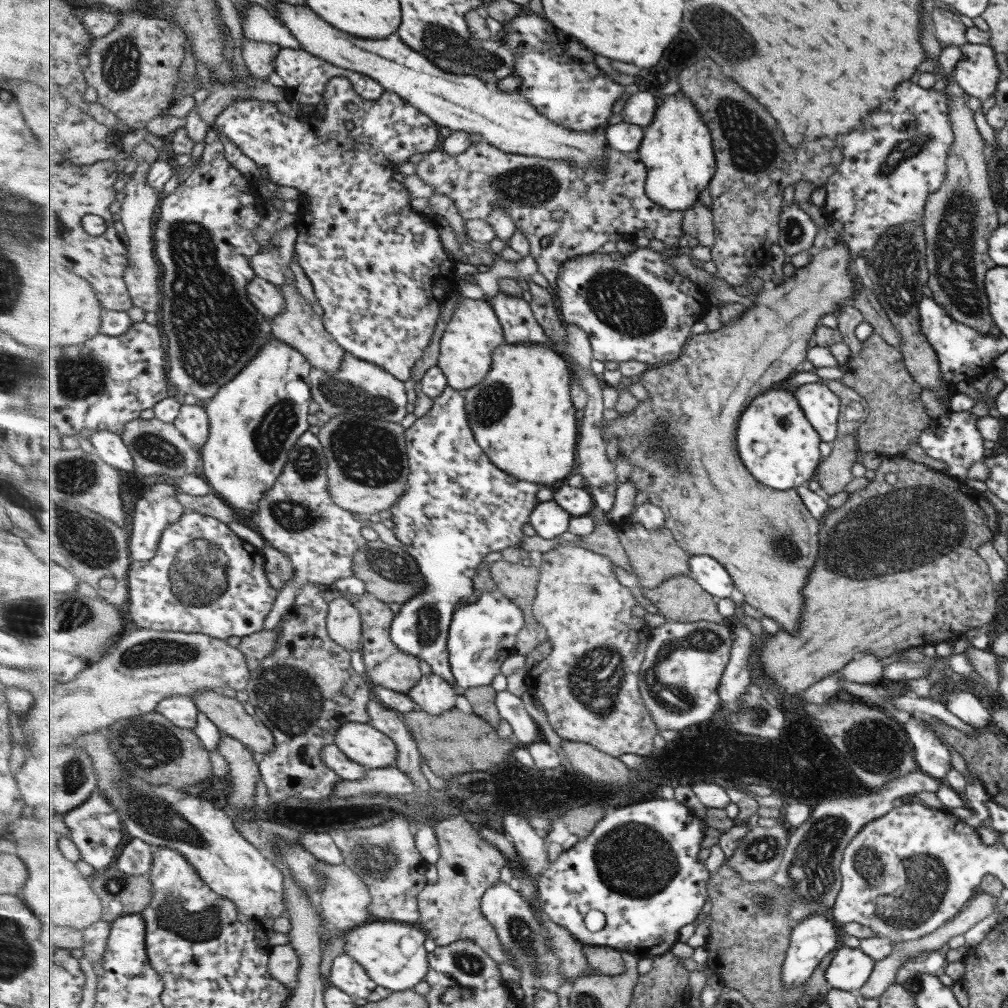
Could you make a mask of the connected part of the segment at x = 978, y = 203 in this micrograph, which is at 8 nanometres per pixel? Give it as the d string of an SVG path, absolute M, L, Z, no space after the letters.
M938 61L933 74L937 80L947 83L943 91L950 100L949 123L953 142L945 158L946 178L940 188L925 200L922 226L927 254L927 288L932 292L932 299L952 320L973 328L979 334L988 334L994 323L987 312L983 276L985 270L995 266L987 254L987 240L999 224L988 188L987 160L982 153L985 142L975 127L973 113L962 100L962 88L952 80L951 75L945 77L940 72Z

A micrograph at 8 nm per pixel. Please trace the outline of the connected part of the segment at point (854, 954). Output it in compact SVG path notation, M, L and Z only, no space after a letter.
M840 947L831 958L823 978L829 988L857 990L867 979L875 960L863 954L859 947Z

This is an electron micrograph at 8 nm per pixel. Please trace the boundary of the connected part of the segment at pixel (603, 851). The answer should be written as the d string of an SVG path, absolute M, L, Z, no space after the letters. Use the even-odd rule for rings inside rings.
M675 797L673 800L664 800L661 798L659 800L645 801L611 811L605 814L603 820L597 822L597 826L593 829L593 832L585 840L577 842L572 848L562 851L557 860L552 862L549 868L541 874L539 880L536 881L538 891L540 892L537 906L540 910L545 911L555 923L567 927L573 933L573 937L577 937L579 941L583 941L587 946L613 947L613 949L619 949L622 952L629 951L641 958L653 958L654 956L659 956L659 954L665 954L665 952L671 951L675 943L678 942L679 930L683 926L687 926L687 924L695 925L698 922L697 918L699 918L701 908L705 906L705 901L710 899L708 887L711 875L709 875L705 861L699 860L701 841L703 840L703 836L705 836L706 829L704 816L698 812L693 812L689 806L677 801ZM589 910L599 910L606 917L606 923L600 931L591 932L591 930L585 928L585 916L589 914Z

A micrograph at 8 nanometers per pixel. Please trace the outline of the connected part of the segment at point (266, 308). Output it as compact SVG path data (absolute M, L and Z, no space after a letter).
M259 275L251 280L247 292L255 307L267 318L279 316L285 310L285 295L281 293L281 289Z

